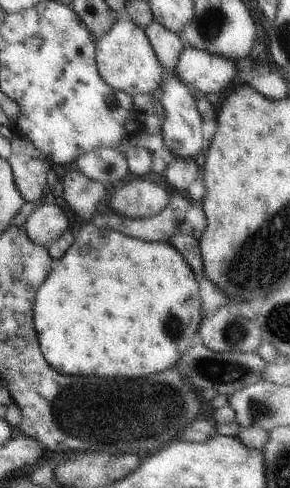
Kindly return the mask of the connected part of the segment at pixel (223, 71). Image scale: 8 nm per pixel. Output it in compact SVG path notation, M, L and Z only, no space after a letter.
M184 47L174 71L192 91L214 99L228 88L238 73L235 63L193 47Z

